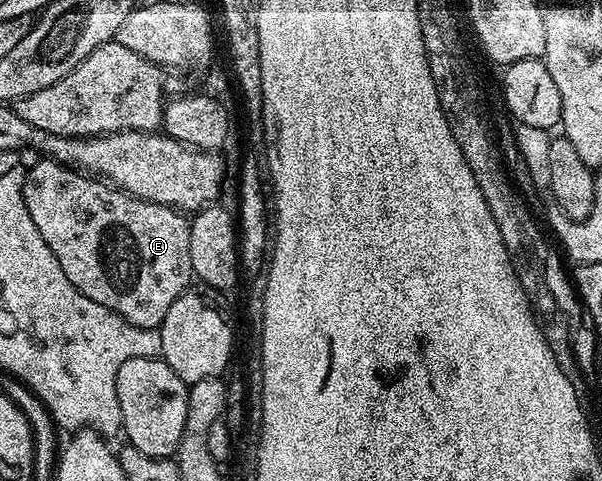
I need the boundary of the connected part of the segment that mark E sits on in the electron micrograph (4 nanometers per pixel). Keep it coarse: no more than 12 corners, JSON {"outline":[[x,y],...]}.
{"outline":[[49,159],[28,215],[66,278],[158,329],[190,221]]}

